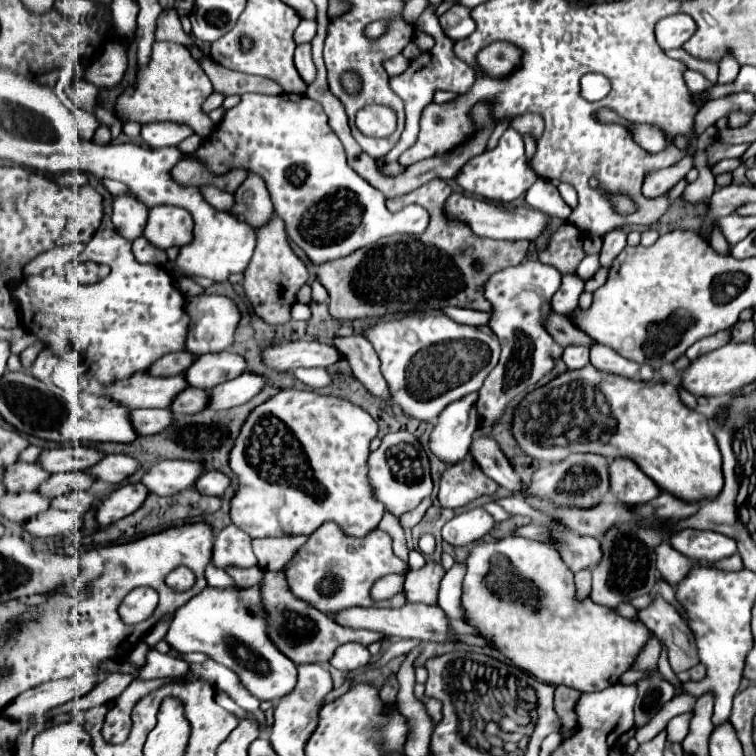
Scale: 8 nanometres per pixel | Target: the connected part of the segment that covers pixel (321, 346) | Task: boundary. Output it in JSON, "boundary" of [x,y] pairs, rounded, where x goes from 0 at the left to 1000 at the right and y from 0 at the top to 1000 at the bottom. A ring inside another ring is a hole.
{"boundary":[[[390,451],[364,456],[348,464],[348,480],[364,491],[388,491],[390,485],[438,485],[448,480],[451,467],[433,454],[422,451]]]}

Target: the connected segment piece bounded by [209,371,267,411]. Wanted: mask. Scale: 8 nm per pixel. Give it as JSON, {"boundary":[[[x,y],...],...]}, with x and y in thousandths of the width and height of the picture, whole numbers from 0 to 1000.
{"boundary":[[[319,493],[316,499],[298,504],[295,509],[287,509],[284,515],[276,517],[279,541],[306,541],[313,536],[321,536],[324,530],[332,530],[340,520],[345,520],[345,515],[353,509],[353,501],[348,496],[337,496],[337,493]]]}

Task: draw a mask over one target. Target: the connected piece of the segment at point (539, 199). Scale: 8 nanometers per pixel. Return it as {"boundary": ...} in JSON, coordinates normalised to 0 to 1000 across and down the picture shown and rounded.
{"boundary":[[[713,235],[697,253],[697,261],[688,261],[681,265],[679,271],[693,271],[700,269],[700,274],[718,279],[729,287],[739,287],[739,290],[750,290],[755,276],[753,271],[747,271],[747,266],[742,263],[742,258],[737,255],[737,247],[728,238]]]}

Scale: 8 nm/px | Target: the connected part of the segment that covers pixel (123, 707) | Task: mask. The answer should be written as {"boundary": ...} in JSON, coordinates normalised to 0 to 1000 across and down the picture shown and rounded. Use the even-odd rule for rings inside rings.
{"boundary":[[[179,896],[171,909],[152,925],[149,935],[144,938],[142,948],[139,948],[139,959],[136,959],[136,975],[139,980],[144,983],[163,983],[171,970],[173,970],[173,940],[176,940],[176,933],[181,933],[181,927],[192,919],[197,919],[202,911],[210,911],[213,906],[221,906],[221,903],[239,903],[239,898],[229,898],[229,896],[221,896],[221,898],[200,898],[200,901],[192,901],[192,898],[184,898]]]}

